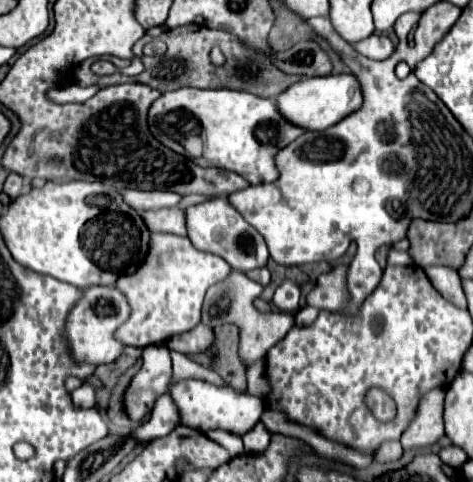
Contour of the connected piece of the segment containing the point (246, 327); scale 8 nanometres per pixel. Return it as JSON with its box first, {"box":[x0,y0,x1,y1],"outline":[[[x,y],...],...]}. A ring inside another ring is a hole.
{"box":[201,271,289,365],"outline":[[[231,271],[231,277],[227,279],[227,285],[215,285],[207,291],[203,301],[203,317],[201,323],[215,329],[223,323],[237,323],[241,329],[241,349],[243,349],[243,361],[251,365],[255,359],[265,357],[267,351],[279,343],[289,331],[289,315],[279,313],[259,313],[251,301],[255,299],[255,287],[247,287],[247,277],[239,271]]]}

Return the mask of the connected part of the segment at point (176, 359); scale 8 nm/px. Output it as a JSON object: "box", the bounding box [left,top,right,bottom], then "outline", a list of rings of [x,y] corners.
{"box":[171,353,225,385],"outline":[[[171,353],[173,359],[173,381],[181,381],[181,379],[203,379],[215,385],[225,385],[223,381],[219,381],[219,377],[215,377],[215,373],[211,373],[209,369],[205,369],[203,365],[191,361],[189,357],[181,355],[181,353]]]}

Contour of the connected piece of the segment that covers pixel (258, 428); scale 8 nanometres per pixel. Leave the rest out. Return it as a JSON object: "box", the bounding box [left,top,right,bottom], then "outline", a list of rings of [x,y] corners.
{"box":[243,421,271,455],"outline":[[[259,421],[251,431],[243,435],[243,443],[245,443],[245,453],[261,455],[271,443],[271,433],[265,424]]]}

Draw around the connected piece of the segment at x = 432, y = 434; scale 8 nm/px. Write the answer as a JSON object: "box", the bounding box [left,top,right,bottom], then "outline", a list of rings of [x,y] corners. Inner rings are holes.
{"box":[401,387,445,449],"outline":[[[435,387],[419,399],[415,421],[411,421],[401,435],[403,449],[427,447],[443,437],[443,397],[445,387]]]}

